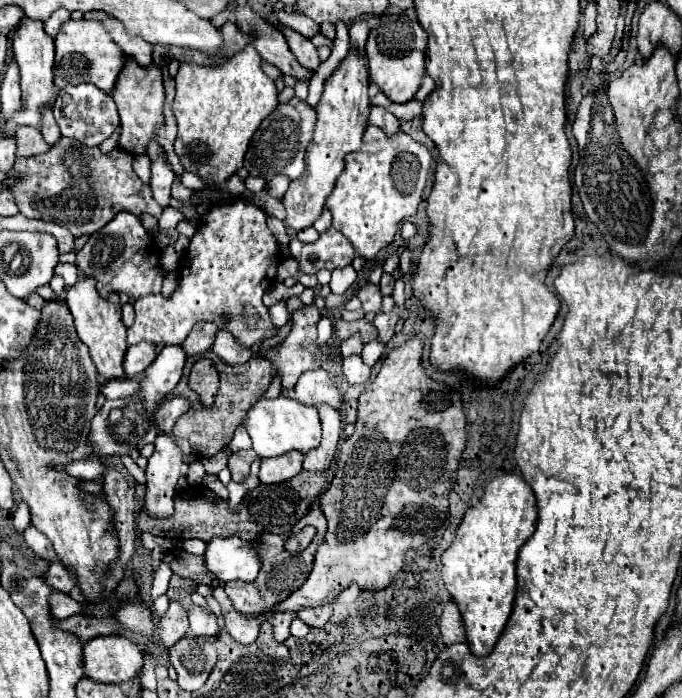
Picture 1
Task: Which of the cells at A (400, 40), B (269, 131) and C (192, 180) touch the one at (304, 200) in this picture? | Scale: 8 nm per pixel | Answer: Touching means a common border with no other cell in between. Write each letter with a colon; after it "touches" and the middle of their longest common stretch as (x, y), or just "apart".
A: touches (367, 68)
B: touches (307, 146)
C: apart

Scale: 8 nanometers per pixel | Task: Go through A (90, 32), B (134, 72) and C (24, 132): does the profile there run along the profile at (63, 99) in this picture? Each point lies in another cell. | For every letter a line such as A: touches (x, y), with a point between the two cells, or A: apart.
A: touches (88, 82)
B: touches (116, 109)
C: apart

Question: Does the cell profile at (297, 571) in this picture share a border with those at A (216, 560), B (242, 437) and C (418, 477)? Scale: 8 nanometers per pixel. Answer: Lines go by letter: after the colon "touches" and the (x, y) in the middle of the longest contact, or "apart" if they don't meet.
A: touches (257, 572)
B: apart
C: touches (292, 591)

